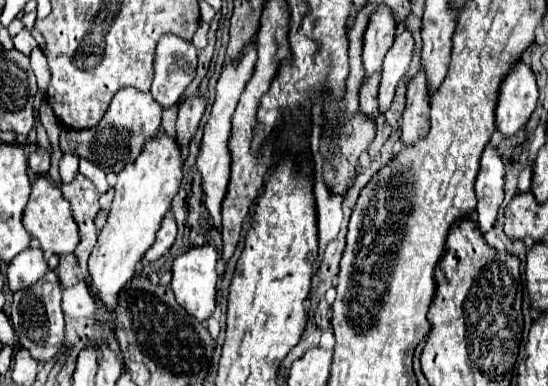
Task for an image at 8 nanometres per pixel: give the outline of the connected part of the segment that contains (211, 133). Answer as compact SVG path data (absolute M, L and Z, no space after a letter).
M248 44L248 50L244 50L244 54L228 64L222 74L220 74L220 80L216 84L216 100L212 104L212 112L210 112L210 118L204 126L204 138L200 142L200 152L198 152L198 158L196 158L196 168L200 172L200 178L202 178L202 192L204 192L204 206L208 208L210 212L210 220L212 220L212 228L222 232L222 214L220 214L220 206L222 206L222 200L224 200L224 194L226 194L226 186L228 186L228 178L230 178L230 158L228 158L228 136L230 136L230 120L232 120L232 114L236 110L236 104L238 104L238 98L248 82L248 78L252 76L252 66L256 62L256 44Z

